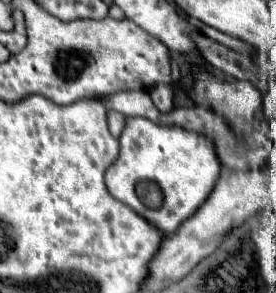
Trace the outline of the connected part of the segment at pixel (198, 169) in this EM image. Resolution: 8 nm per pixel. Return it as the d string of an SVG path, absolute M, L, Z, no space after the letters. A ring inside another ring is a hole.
M127 118L119 144L121 144L119 158L105 172L105 186L115 200L121 200L129 208L133 208L139 216L151 222L165 236L173 234L177 226L185 222L185 218L195 214L195 210L211 194L221 172L215 146L209 138L181 128L159 126L155 122L149 122L147 118ZM143 180L159 184L163 192L161 208L149 210L139 200L135 186Z

